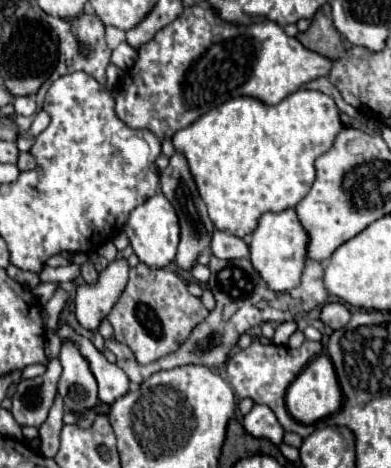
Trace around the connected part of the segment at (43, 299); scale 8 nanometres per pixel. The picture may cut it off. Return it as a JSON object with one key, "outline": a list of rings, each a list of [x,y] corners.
{"outline":[[[41,283],[32,290],[32,293],[35,295],[35,297],[39,298],[38,300],[41,304],[45,304],[54,295],[57,286],[57,283]]]}

